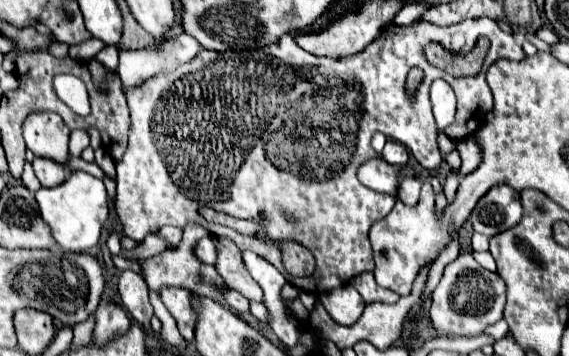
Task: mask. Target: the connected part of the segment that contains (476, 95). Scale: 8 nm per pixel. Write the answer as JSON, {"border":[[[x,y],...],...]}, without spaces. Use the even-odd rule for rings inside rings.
{"border":[[[488,17],[476,21],[462,21],[456,27],[436,27],[424,23],[420,25],[412,23],[408,27],[388,27],[364,51],[338,61],[338,73],[334,77],[336,81],[330,95],[332,99],[328,101],[328,109],[332,109],[334,115],[314,117],[314,109],[302,111],[300,103],[306,101],[308,97],[312,99],[312,107],[314,107],[314,97],[318,97],[316,93],[318,87],[314,85],[314,77],[308,71],[304,73],[304,69],[298,71],[298,67],[318,67],[322,65],[322,59],[300,49],[292,35],[284,35],[276,45],[268,45],[264,49],[254,49],[248,53],[244,51],[212,53],[202,49],[192,61],[180,65],[174,73],[154,75],[136,89],[124,89],[128,97],[132,129],[130,129],[128,149],[124,157],[116,163],[116,173],[118,173],[116,211],[122,221],[122,229],[130,239],[142,241],[148,233],[154,233],[158,227],[164,225],[184,227],[188,225],[188,221],[196,221],[202,227],[206,227],[212,235],[224,235],[228,239],[234,239],[236,245],[240,245],[240,249],[250,249],[262,255],[268,263],[272,263],[272,243],[262,243],[258,237],[244,237],[238,231],[230,227],[220,227],[218,223],[212,221],[202,223],[198,209],[214,207],[234,217],[252,219],[260,223],[268,231],[270,241],[290,239],[310,249],[316,259],[314,275],[312,277],[286,275],[286,279],[292,281],[292,285],[296,285],[298,289],[312,293],[326,293],[330,289],[342,287],[358,273],[374,269],[368,229],[372,227],[372,223],[384,219],[396,203],[394,195],[384,195],[384,199],[378,199],[378,191],[364,187],[356,177],[356,171],[364,161],[382,157],[370,145],[372,135],[380,131],[388,139],[402,143],[412,151],[414,159],[424,169],[440,167],[442,157],[438,149],[438,127],[432,117],[432,105],[430,105],[432,81],[440,77],[452,85],[458,99],[458,107],[468,107],[468,135],[472,135],[476,129],[480,129],[480,125],[484,123],[484,115],[492,109],[492,95],[486,83],[486,71],[496,59],[502,57],[522,61],[526,55],[522,53],[522,47],[516,43],[514,35],[504,33],[498,27],[498,23]],[[478,37],[488,37],[492,45],[488,49],[484,69],[476,77],[456,79],[436,69],[424,57],[424,45],[428,43],[439,43],[448,51],[466,53],[476,45]],[[292,49],[298,51],[300,55],[292,55],[290,53]],[[412,67],[424,69],[424,81],[420,83],[416,99],[408,99],[404,93],[404,81]],[[286,213],[294,215],[296,221],[286,221],[284,217]]]}

